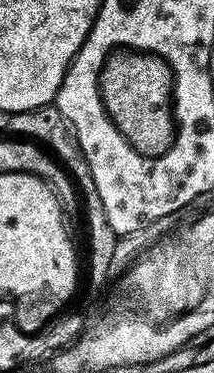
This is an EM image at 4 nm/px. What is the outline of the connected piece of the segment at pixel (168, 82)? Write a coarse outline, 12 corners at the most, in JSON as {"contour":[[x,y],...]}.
{"contour":[[118,49],[100,71],[110,122],[145,158],[173,143],[175,76]]}

